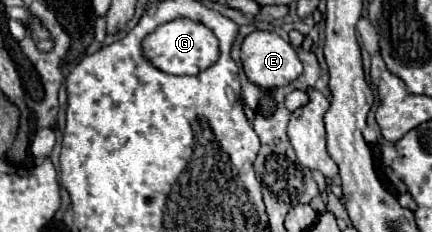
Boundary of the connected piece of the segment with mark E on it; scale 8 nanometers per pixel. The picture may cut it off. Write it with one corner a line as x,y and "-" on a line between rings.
254,30
254,32
250,32
242,42
240,58
242,58
242,66
244,66
244,72
250,78
250,82
254,82
256,86
260,86
264,90
286,86
302,74
302,62
298,58
296,50
292,48
292,44
282,40
272,30

